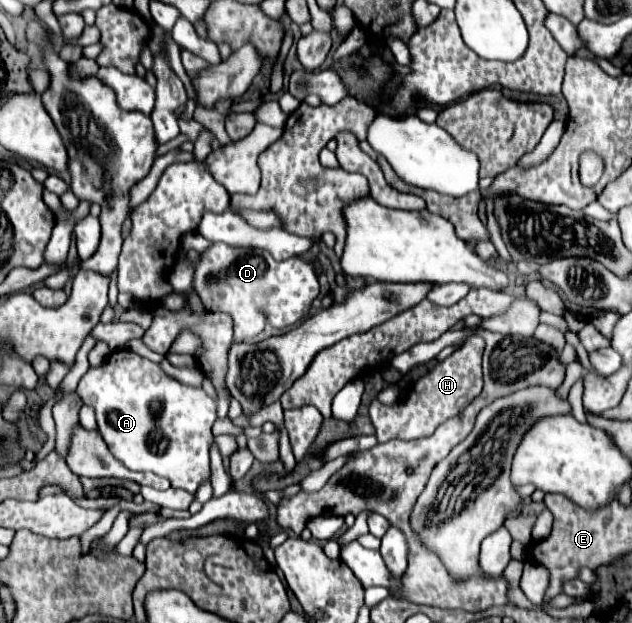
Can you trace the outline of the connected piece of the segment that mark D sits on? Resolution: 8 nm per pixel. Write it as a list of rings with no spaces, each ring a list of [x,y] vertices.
[[[213,244],[207,252],[201,254],[201,260],[195,262],[193,288],[207,310],[225,310],[227,314],[231,314],[235,322],[235,342],[247,342],[255,338],[259,332],[263,332],[267,324],[273,328],[287,328],[305,320],[311,302],[319,294],[319,280],[313,264],[297,256],[287,258],[283,262],[275,262],[275,258],[271,254],[265,254],[265,250],[219,248],[219,244]]]

